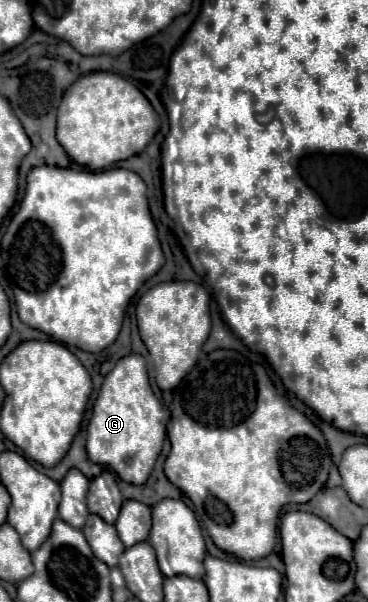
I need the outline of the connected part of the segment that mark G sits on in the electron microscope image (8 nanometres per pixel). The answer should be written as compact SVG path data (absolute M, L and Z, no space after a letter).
M128 354L116 362L114 370L102 382L88 424L88 458L112 468L124 482L144 484L164 446L168 418L168 408L162 406L150 388L144 358Z

